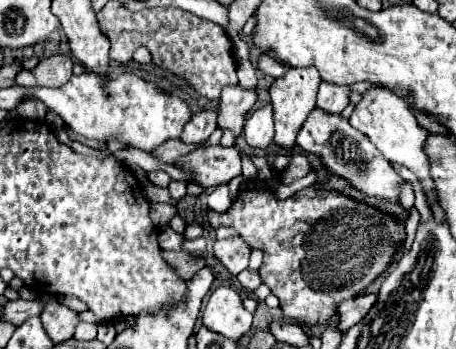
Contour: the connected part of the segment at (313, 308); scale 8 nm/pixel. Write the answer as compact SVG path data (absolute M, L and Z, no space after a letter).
M315 187L301 189L285 201L277 201L269 189L249 189L243 191L239 201L231 205L225 213L209 211L209 225L213 229L231 227L235 229L253 249L265 253L263 265L259 267L259 277L271 287L271 293L281 301L281 309L287 319L303 321L305 325L315 325L317 321L327 325L335 315L335 305L357 297L371 281L375 281L391 263L393 253L405 241L405 225L395 221L381 211L357 203L341 193L317 191Z

